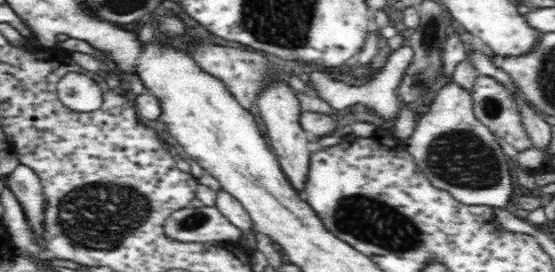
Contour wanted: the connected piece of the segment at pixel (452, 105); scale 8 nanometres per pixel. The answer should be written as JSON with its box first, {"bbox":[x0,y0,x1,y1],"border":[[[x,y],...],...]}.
{"bbox":[406,82,512,209],"border":[[[456,82],[441,88],[430,110],[418,117],[406,143],[407,151],[430,185],[450,193],[460,204],[492,209],[504,208],[510,202],[512,174],[508,157],[494,133],[473,113],[468,91]]]}

